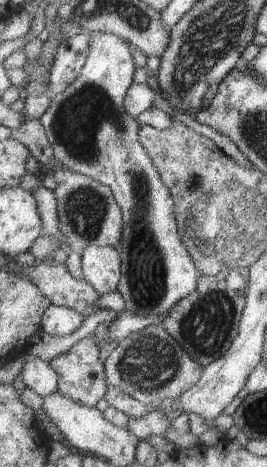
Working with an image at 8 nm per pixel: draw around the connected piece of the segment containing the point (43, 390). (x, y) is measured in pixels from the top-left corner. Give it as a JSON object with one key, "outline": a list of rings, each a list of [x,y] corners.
{"outline":[[[34,357],[25,364],[21,375],[26,387],[42,398],[60,390],[59,374],[51,367],[50,362]]]}

